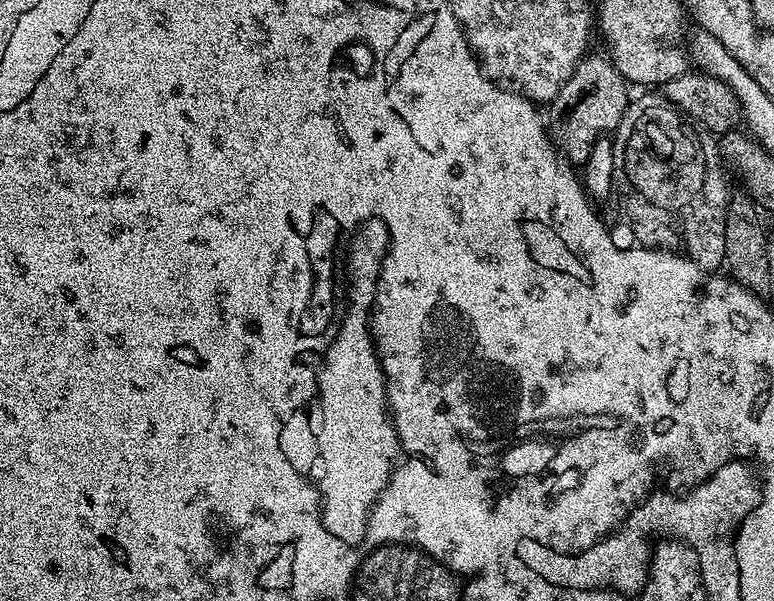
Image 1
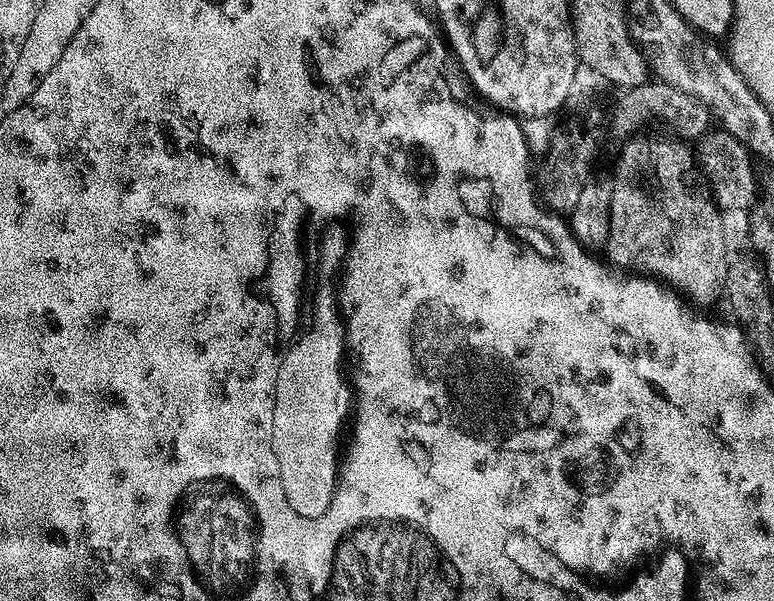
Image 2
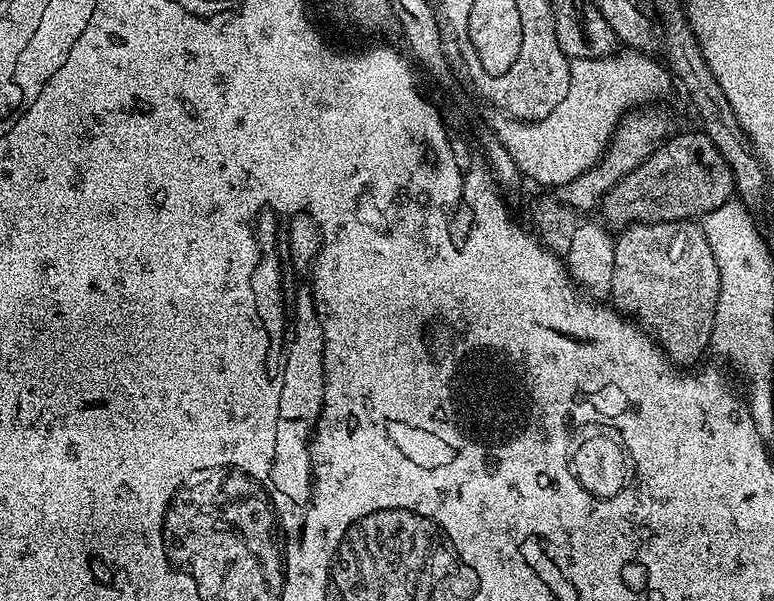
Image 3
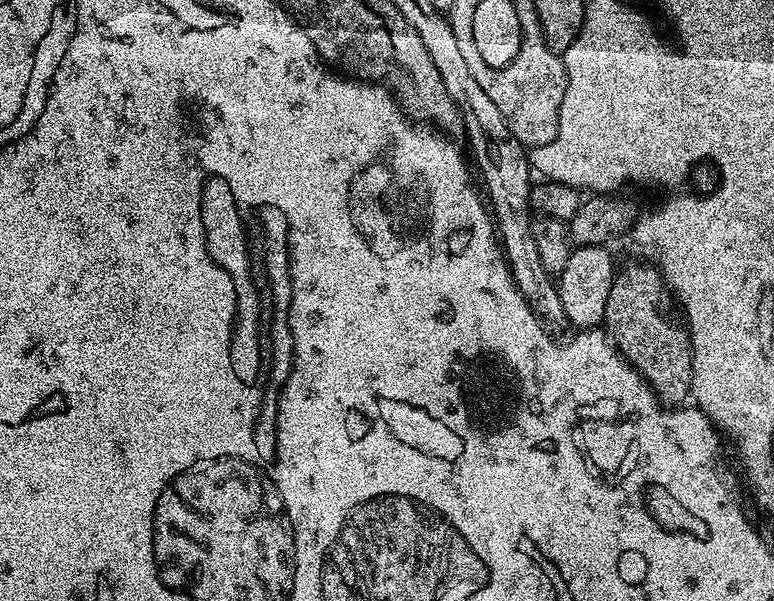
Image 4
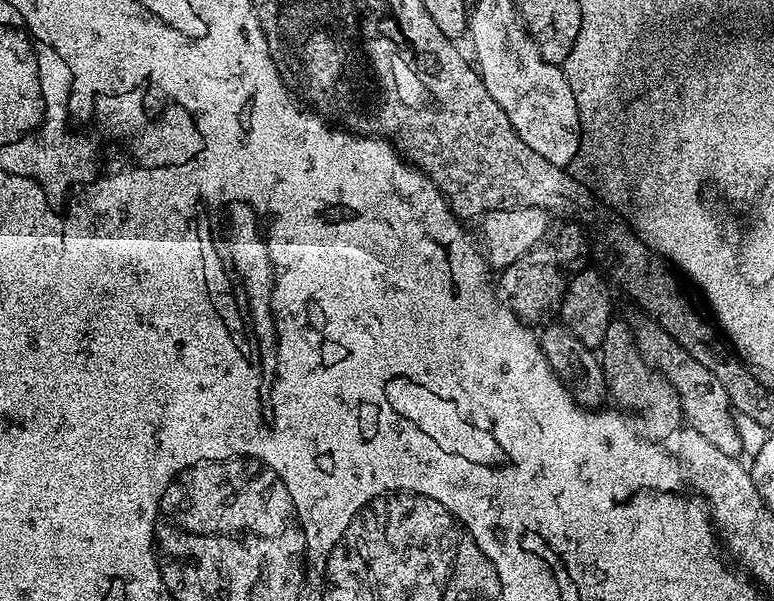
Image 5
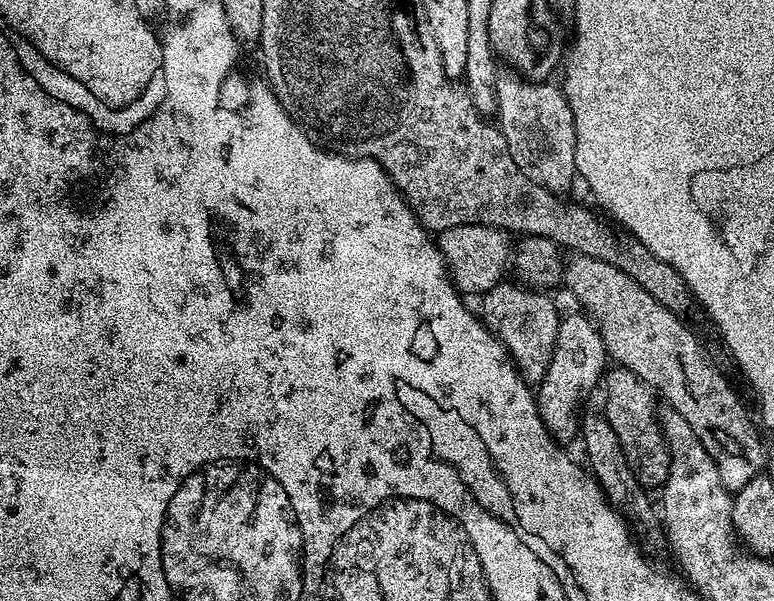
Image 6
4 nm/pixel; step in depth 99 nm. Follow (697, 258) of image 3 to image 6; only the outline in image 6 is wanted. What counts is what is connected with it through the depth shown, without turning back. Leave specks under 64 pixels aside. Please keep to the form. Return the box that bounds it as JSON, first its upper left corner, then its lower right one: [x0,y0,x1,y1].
[602,367,671,490]

